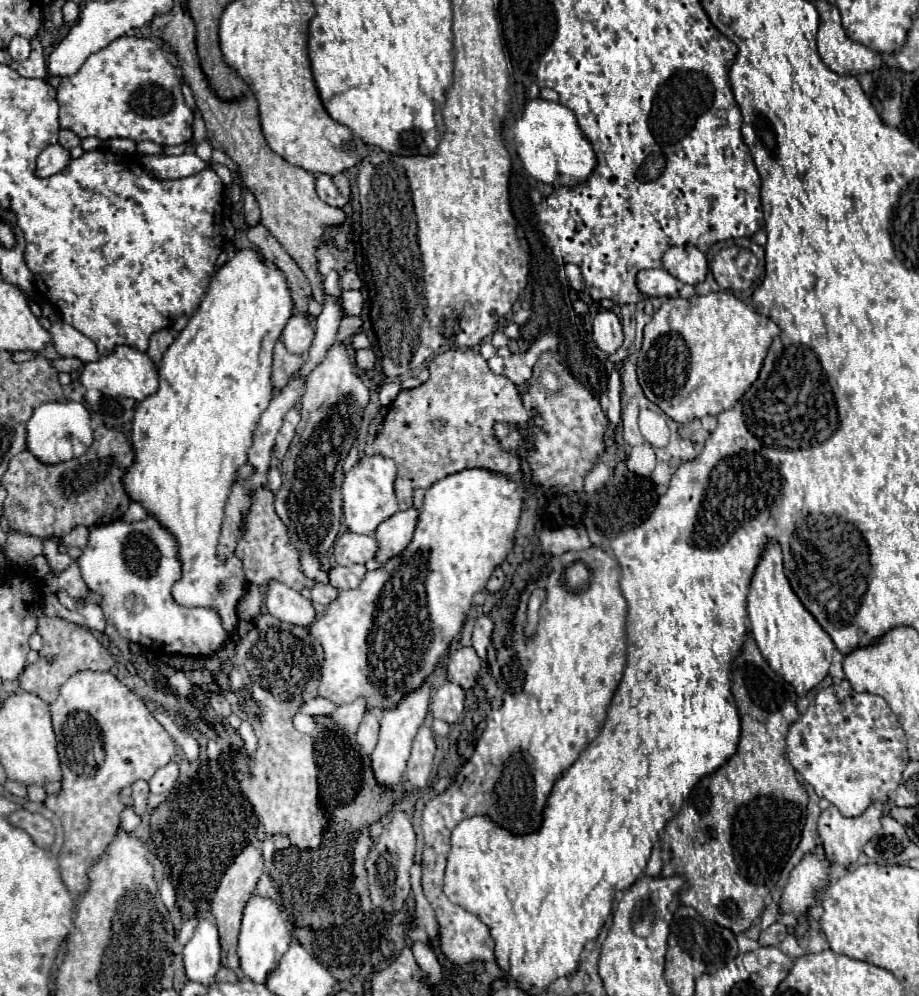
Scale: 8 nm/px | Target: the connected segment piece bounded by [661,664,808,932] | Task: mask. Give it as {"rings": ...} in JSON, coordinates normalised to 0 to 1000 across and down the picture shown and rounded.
{"rings":[[[807,667],[799,673],[797,697],[803,707],[806,725],[803,753],[779,775],[766,779],[760,789],[753,791],[749,805],[744,805],[740,815],[725,827],[720,840],[720,849],[729,855],[729,862],[720,871],[719,879],[744,878],[751,888],[751,892],[740,900],[742,908],[757,912],[768,924],[790,930],[799,936],[812,934],[829,918],[831,906],[844,890],[857,861],[866,853],[877,825],[879,797],[855,761],[853,741],[862,725],[868,723],[866,707],[857,695],[860,693],[855,693],[855,687],[849,679],[831,677],[825,669]]]}

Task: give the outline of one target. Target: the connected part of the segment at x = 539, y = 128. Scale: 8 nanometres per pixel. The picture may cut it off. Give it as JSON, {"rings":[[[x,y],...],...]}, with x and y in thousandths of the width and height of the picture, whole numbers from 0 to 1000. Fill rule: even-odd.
{"rings":[[[592,98],[577,100],[559,122],[559,143],[572,173],[598,187],[633,185],[640,181],[649,167],[649,155],[635,139],[625,112],[607,102]]]}

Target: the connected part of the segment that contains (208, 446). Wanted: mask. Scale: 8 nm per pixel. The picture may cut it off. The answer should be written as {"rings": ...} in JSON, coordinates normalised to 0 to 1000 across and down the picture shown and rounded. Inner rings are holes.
{"rings":[[[261,251],[257,253],[257,257],[244,265],[229,281],[226,287],[226,295],[222,297],[222,301],[218,303],[218,309],[211,313],[211,317],[207,319],[205,327],[196,333],[196,337],[189,341],[189,345],[185,345],[185,349],[181,351],[181,357],[176,357],[176,365],[172,367],[172,382],[174,388],[170,392],[170,396],[161,398],[157,404],[150,406],[146,420],[144,420],[144,448],[148,454],[146,466],[141,470],[137,470],[135,478],[133,478],[133,486],[139,494],[139,498],[144,502],[150,502],[152,506],[159,506],[159,512],[194,542],[194,560],[198,564],[198,578],[194,584],[189,584],[187,590],[187,600],[198,606],[198,608],[222,608],[222,610],[233,610],[233,614],[237,614],[242,629],[246,635],[252,635],[259,627],[259,618],[257,618],[257,606],[263,600],[263,596],[268,594],[268,578],[263,574],[263,564],[257,558],[250,558],[246,562],[237,560],[237,538],[239,538],[239,530],[242,530],[242,522],[244,522],[244,508],[250,496],[252,486],[257,484],[257,474],[263,466],[270,464],[270,450],[274,448],[274,438],[276,432],[281,428],[281,422],[285,418],[285,414],[289,412],[294,400],[296,400],[296,382],[294,382],[294,367],[296,367],[296,351],[300,341],[305,339],[305,333],[309,331],[313,319],[318,317],[318,309],[320,303],[316,299],[316,289],[311,285],[311,279],[305,271],[300,271],[294,265],[285,265],[285,261],[281,259],[281,255],[276,251]]]}

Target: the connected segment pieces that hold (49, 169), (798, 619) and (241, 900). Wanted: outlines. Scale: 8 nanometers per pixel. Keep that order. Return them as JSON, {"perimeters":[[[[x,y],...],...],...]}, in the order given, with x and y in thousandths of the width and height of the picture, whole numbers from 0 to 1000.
{"perimeters":[[[[57,145],[52,149],[48,149],[41,157],[41,165],[39,165],[39,177],[44,179],[52,179],[63,175],[67,169],[72,169],[72,165],[76,163],[76,155],[72,149],[67,149],[65,145]]],[[[847,544],[834,546],[834,552],[816,582],[814,620],[829,659],[838,665],[844,677],[864,689],[868,697],[877,697],[897,683],[910,651],[901,635],[886,622],[886,618],[881,618],[881,614],[877,614],[875,606],[860,590],[860,582],[855,582],[851,566],[851,550]]],[[[272,847],[263,853],[263,857],[255,863],[255,867],[244,876],[237,894],[231,902],[231,918],[235,922],[235,930],[239,936],[239,950],[242,950],[242,970],[250,972],[250,974],[259,974],[261,964],[257,958],[257,950],[259,950],[259,938],[261,938],[261,926],[263,926],[263,914],[270,906],[270,902],[274,900],[281,882],[285,880],[287,873],[287,863],[285,863],[285,855]]]]}

